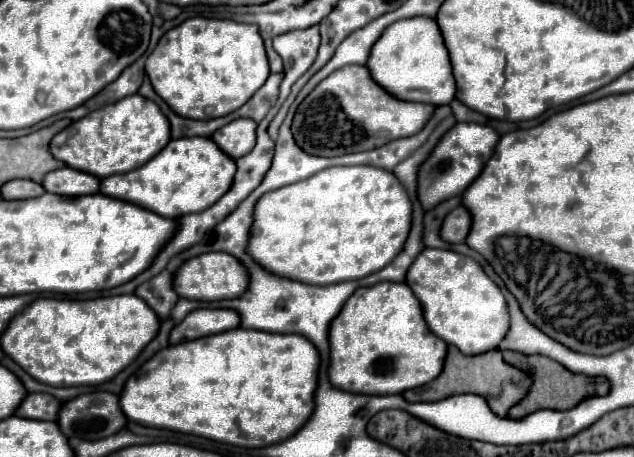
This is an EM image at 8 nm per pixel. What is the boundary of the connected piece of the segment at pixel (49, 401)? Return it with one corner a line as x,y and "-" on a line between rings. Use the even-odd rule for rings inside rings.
28,393
16,409
18,417
40,419
40,421
56,421
60,403
56,397
48,393

